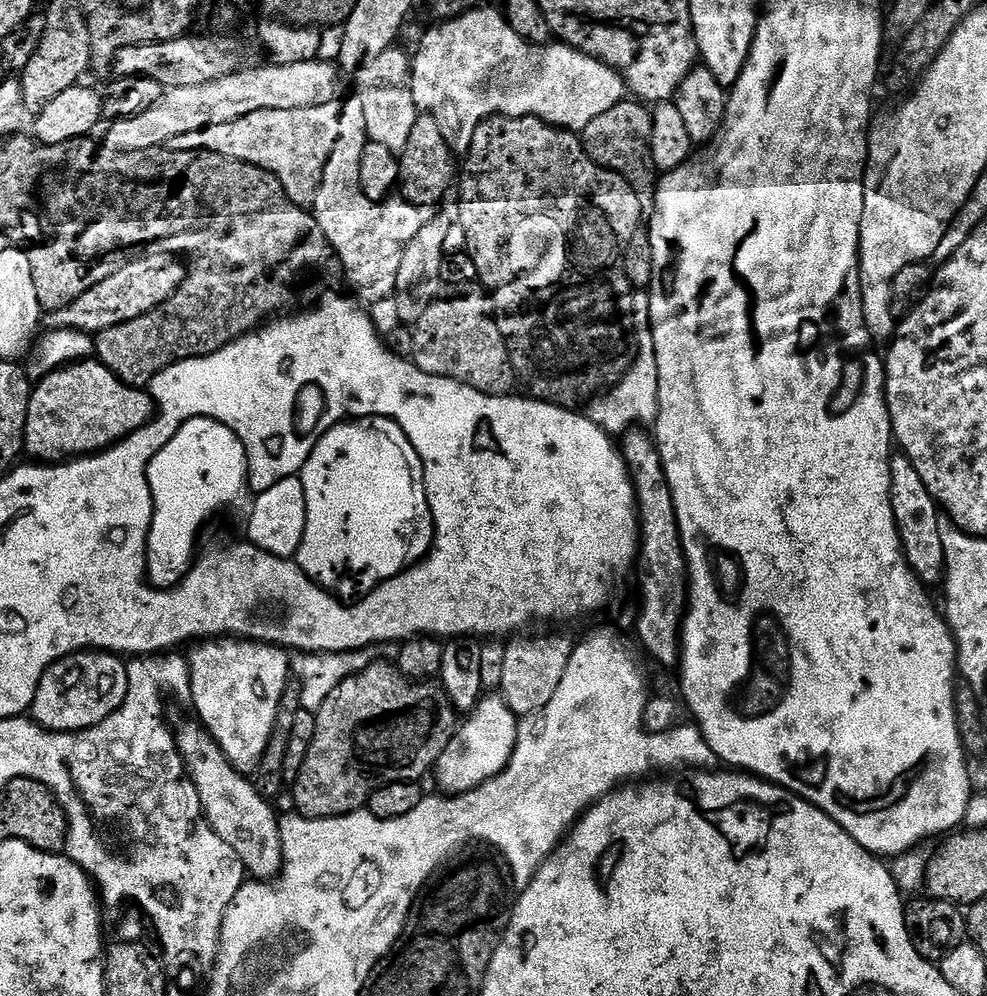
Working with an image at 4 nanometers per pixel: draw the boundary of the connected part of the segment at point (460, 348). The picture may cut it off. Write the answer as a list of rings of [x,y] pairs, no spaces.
[[[468,290],[465,291],[463,294],[452,294],[452,297],[450,297],[449,300],[444,300],[445,298],[437,298],[432,301],[432,305],[426,310],[426,314],[424,314],[420,320],[417,320],[414,327],[411,329],[414,344],[411,361],[413,364],[417,364],[417,366],[419,366],[419,368],[426,374],[437,376],[438,378],[450,378],[451,380],[457,380],[460,384],[470,386],[471,388],[473,388],[474,390],[478,390],[479,392],[485,392],[487,396],[509,395],[509,393],[511,393],[514,388],[514,373],[512,370],[512,361],[508,358],[508,347],[506,346],[506,342],[502,338],[500,327],[498,326],[498,322],[496,321],[496,313],[492,307],[492,297],[487,291],[484,290],[479,290],[480,292],[472,291],[476,290]]]

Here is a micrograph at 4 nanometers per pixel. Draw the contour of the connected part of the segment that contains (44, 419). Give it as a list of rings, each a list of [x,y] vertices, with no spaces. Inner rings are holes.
[[[89,358],[75,364],[65,364],[63,368],[41,378],[32,389],[32,397],[28,399],[24,452],[32,455],[36,462],[64,462],[69,458],[91,456],[119,444],[132,432],[146,427],[157,412],[151,391],[124,384],[115,372],[111,372],[99,360]]]

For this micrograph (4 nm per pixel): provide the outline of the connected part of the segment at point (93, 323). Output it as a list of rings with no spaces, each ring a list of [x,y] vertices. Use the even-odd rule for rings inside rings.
[[[148,255],[136,259],[97,286],[92,286],[86,294],[69,301],[66,307],[47,313],[44,318],[45,327],[49,331],[75,329],[95,336],[102,330],[124,325],[165,304],[181,288],[186,272],[187,265],[172,255]]]

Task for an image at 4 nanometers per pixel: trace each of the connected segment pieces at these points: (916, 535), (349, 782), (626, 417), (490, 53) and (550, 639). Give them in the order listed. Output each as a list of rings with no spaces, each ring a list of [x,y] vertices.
[[[903,454],[892,457],[892,509],[896,519],[896,529],[900,532],[900,545],[904,547],[904,557],[908,559],[912,573],[926,586],[939,585],[944,579],[944,551],[942,550],[941,509],[936,499],[926,490],[926,482],[914,470],[914,462]]]
[[[377,662],[368,669],[362,670],[356,676],[348,677],[340,685],[335,686],[330,696],[326,698],[321,708],[316,712],[316,729],[314,730],[314,742],[310,742],[310,750],[306,754],[306,762],[302,770],[296,776],[295,784],[291,785],[292,800],[296,803],[295,811],[301,816],[307,816],[310,820],[332,820],[335,816],[348,816],[351,812],[361,811],[367,805],[369,798],[374,795],[384,784],[396,784],[399,780],[423,781],[423,776],[433,771],[440,756],[451,742],[458,727],[458,713],[456,707],[450,702],[446,690],[436,682],[421,682],[419,680],[407,680],[400,673],[395,663]]]
[[[637,323],[634,335],[638,343],[636,345],[636,361],[632,363],[632,369],[607,395],[597,399],[595,403],[591,405],[591,408],[593,407],[592,412],[590,411],[592,421],[599,426],[599,428],[603,428],[605,432],[616,438],[623,437],[625,432],[631,432],[637,426],[655,425],[658,414],[660,413],[658,358],[654,350],[651,323]]]
[[[477,6],[435,26],[437,28],[425,34],[420,53],[415,53],[410,91],[417,109],[423,115],[433,116],[438,126],[442,126],[453,153],[467,154],[474,130],[492,116],[533,116],[556,128],[580,134],[586,126],[590,126],[590,122],[594,122],[594,118],[606,114],[606,110],[614,110],[614,106],[626,99],[624,78],[616,69],[563,42],[526,42],[508,25],[503,11],[495,12],[492,8]]]
[[[540,636],[537,640],[520,639],[524,638],[513,639],[511,641],[513,644],[509,643],[506,647],[506,663],[499,687],[504,701],[508,703],[510,710],[517,718],[541,712],[546,706],[546,702],[550,702],[550,698],[554,698],[554,690],[558,690],[558,682],[562,682],[562,674],[566,674],[566,666],[570,662],[574,647],[573,641],[568,641],[564,636]]]

